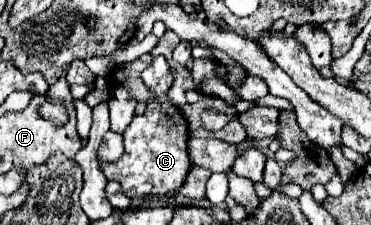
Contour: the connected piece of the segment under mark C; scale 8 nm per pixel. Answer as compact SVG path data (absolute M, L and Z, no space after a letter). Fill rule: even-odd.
M155 57L151 65L143 71L145 85L155 91L155 95L147 103L147 111L143 115L135 115L133 123L125 131L125 153L113 165L101 165L107 179L117 181L123 187L127 197L153 197L153 195L167 195L181 187L185 175L189 173L191 161L187 155L187 121L177 107L169 103L165 91L171 87L173 77L169 65L163 57Z

